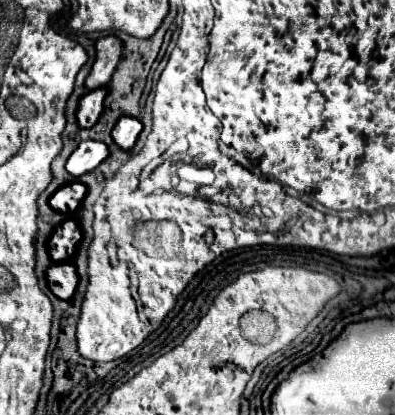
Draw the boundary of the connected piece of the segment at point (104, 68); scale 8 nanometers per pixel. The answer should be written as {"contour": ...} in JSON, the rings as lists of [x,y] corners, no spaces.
{"contour":[[[107,35],[97,41],[97,59],[93,63],[91,75],[85,81],[87,89],[97,89],[111,81],[111,75],[119,65],[121,53],[123,53],[123,41],[119,37]]]}

